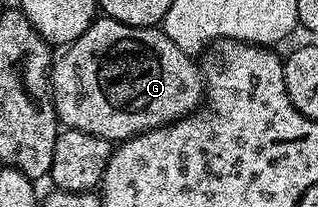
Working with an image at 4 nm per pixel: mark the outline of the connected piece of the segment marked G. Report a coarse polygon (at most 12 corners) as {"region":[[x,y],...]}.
{"region":[[98,17],[56,56],[53,108],[110,141],[202,106],[160,26]]}

